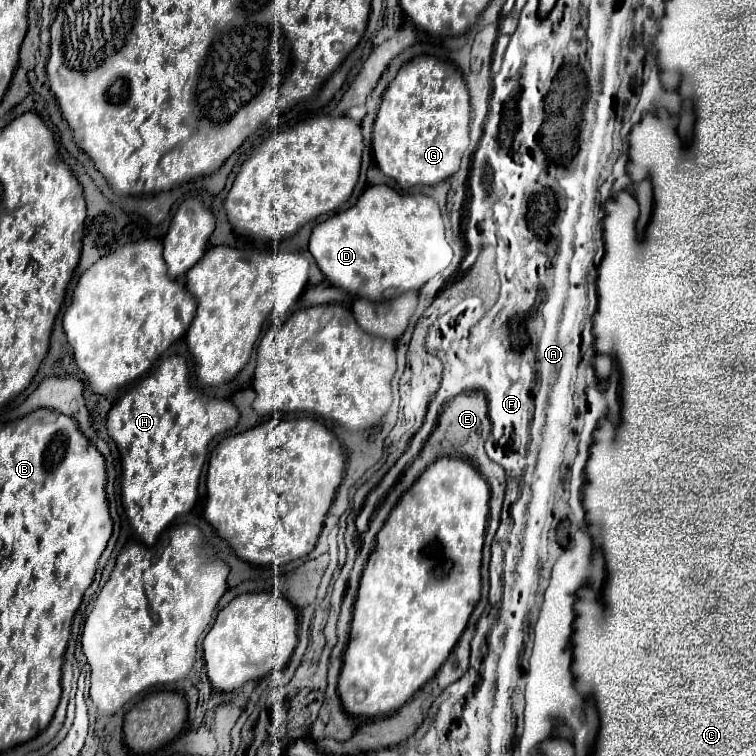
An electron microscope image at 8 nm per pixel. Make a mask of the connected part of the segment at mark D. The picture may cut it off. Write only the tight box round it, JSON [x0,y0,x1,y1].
[308,185,452,301]

